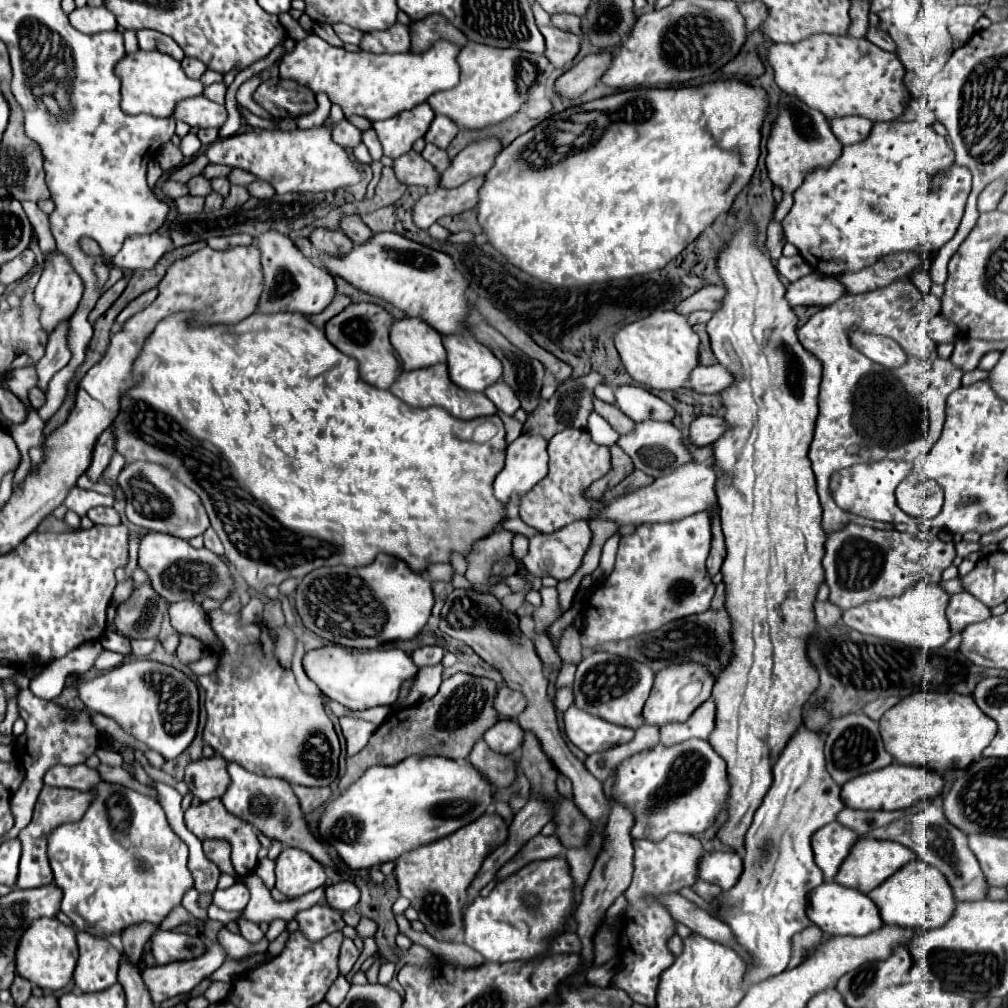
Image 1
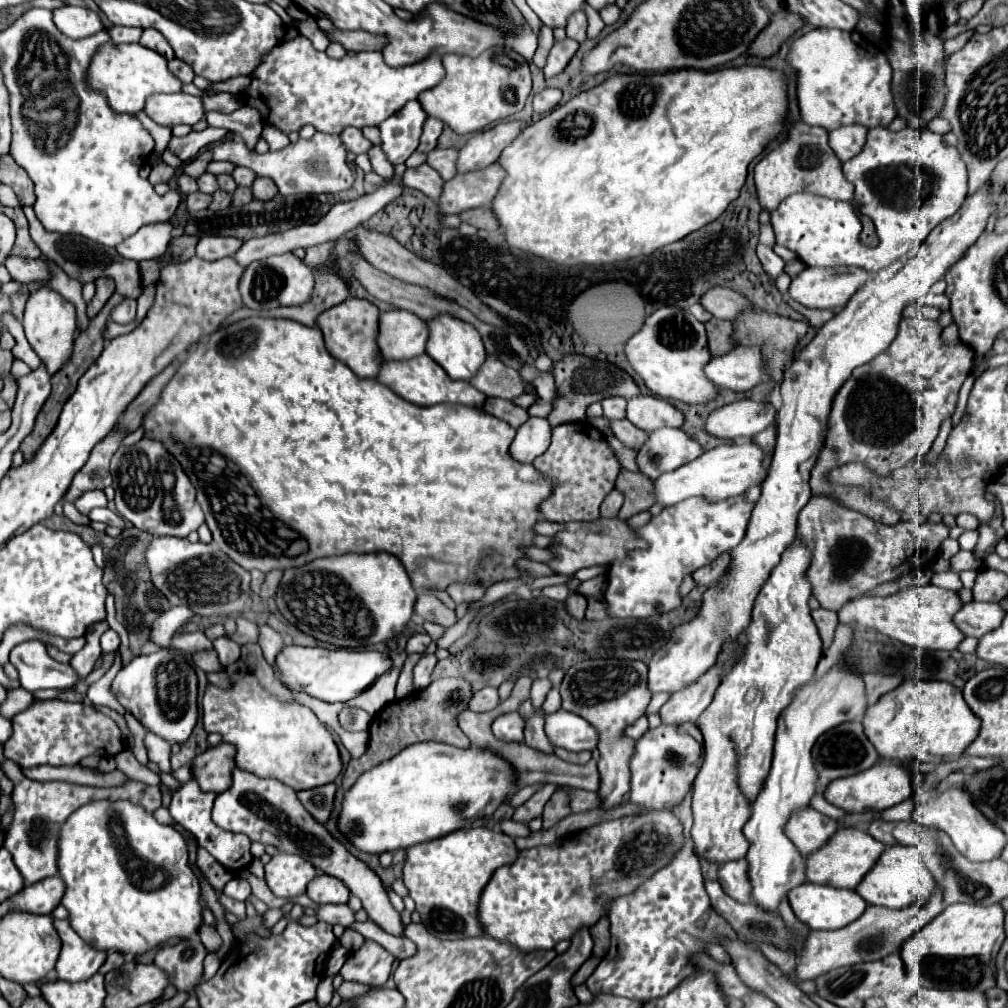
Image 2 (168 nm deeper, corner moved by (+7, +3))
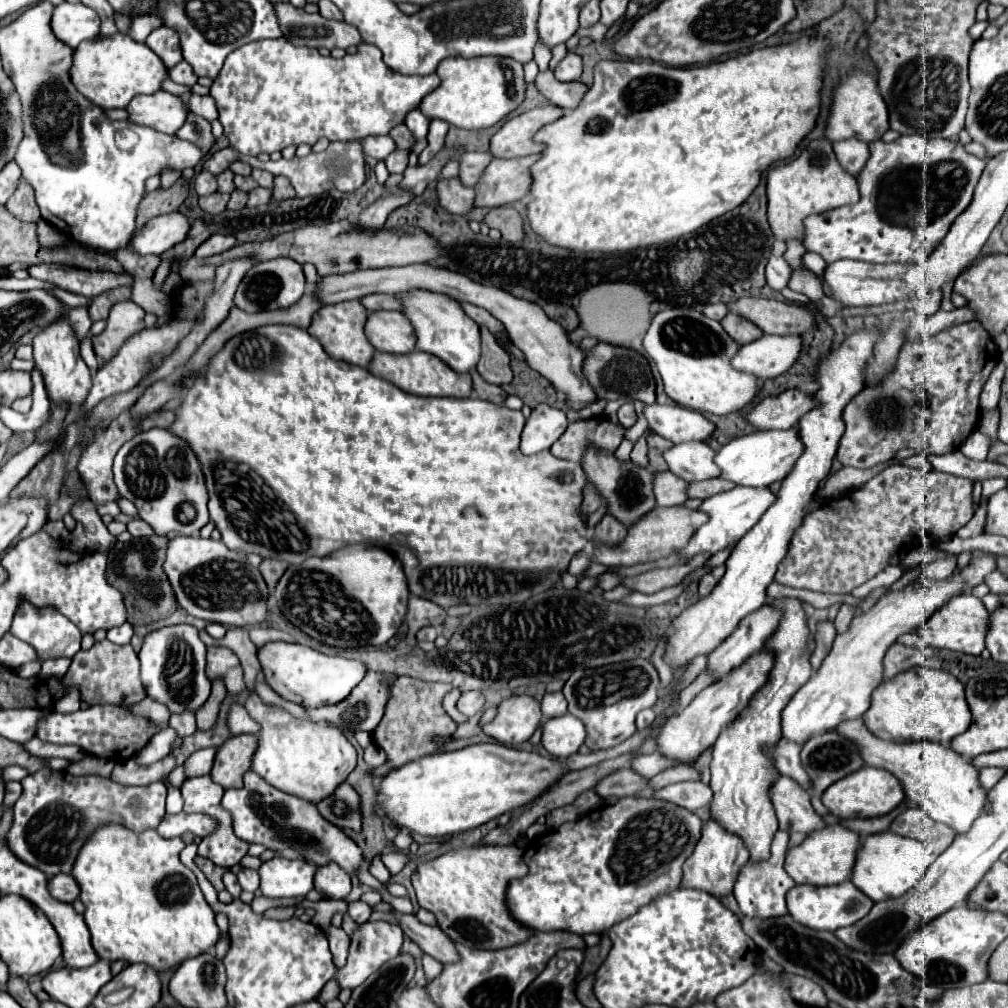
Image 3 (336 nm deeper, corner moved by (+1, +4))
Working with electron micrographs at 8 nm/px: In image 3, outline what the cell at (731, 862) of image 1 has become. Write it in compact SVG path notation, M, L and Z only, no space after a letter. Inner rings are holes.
M778 830L776 832L776 844L772 846L772 856L766 862L762 862L762 864L748 862L742 868L742 872L740 872L738 880L736 880L736 886L734 886L734 896L736 896L740 912L744 916L748 916L748 918L778 918L778 916L788 914L784 896L794 886L794 880L782 868L784 866L784 852L786 852L786 846L788 846L788 838L790 838L788 832Z

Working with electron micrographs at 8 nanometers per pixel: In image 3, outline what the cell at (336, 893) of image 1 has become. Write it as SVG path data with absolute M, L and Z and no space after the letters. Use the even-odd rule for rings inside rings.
M330 862L330 864L318 866L314 874L314 888L326 898L340 900L350 894L352 886L350 886L350 876L336 862Z

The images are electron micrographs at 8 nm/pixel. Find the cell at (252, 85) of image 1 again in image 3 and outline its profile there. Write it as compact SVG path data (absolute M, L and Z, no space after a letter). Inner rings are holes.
M190 94L190 96L188 96L188 108L190 108L194 114L198 114L198 116L206 118L208 122L212 122L212 120L216 120L216 118L218 118L216 102L214 102L214 98L210 98L210 96Z

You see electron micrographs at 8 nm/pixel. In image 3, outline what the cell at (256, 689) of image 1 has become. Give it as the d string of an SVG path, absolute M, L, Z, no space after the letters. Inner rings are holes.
M254 694L246 700L246 710L262 726L258 732L258 750L252 760L252 770L270 786L316 804L328 798L354 770L356 750L336 726L298 720L282 708L264 704Z

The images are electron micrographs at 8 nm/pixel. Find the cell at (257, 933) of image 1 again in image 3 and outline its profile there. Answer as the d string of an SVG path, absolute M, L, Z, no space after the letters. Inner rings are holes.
M226 870L224 872L224 876L222 876L222 880L224 880L224 886L226 886L226 890L234 896L234 898L238 898L240 896L240 892L242 892L242 888L238 886L238 880L236 880L236 874L232 872L232 870Z

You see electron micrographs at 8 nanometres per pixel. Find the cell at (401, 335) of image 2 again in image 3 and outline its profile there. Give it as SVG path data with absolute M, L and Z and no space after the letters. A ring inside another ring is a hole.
M378 310L370 312L366 318L364 334L368 342L380 350L390 354L408 354L416 348L414 328L408 318L402 318L402 312Z

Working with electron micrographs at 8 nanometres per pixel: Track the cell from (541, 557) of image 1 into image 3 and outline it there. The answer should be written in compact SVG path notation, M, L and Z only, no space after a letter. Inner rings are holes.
M684 506L654 508L652 512L646 514L646 518L642 518L628 530L628 536L620 546L594 548L594 562L606 564L606 566L634 566L638 562L650 562L650 560L670 556L682 550L686 542L690 542L690 538L694 536L698 526L702 526L702 522L708 522L708 514L702 510L690 510Z

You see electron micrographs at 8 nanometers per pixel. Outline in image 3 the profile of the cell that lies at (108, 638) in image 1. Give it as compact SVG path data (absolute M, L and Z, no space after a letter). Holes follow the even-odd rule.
M124 622L122 626L108 630L108 640L114 642L114 644L130 644L132 634L134 634L134 632L132 632L132 626L130 626L128 622Z

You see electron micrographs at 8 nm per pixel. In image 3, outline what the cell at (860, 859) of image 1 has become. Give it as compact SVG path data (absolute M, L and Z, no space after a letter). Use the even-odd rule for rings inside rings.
M824 826L822 830L806 836L798 846L790 846L786 850L784 870L796 884L842 884L850 878L850 870L860 846L860 836L846 830L844 826Z

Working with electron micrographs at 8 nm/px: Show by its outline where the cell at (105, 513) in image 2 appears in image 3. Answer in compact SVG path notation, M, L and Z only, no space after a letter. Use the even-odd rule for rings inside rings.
M134 518L134 520L128 522L128 532L130 532L132 536L152 536L152 534L154 534L154 528L152 528L150 524L146 524L144 520Z

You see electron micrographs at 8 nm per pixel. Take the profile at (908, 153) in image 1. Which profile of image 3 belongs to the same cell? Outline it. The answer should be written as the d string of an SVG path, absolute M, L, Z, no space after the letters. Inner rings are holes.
M912 134L912 136L900 136L890 144L882 140L872 142L870 160L864 172L858 176L860 202L806 218L804 248L808 252L820 254L828 264L842 258L874 262L874 264L910 262L922 258L926 260L936 250L938 242L944 240L952 222L972 202L974 188L982 176L984 166L986 162L968 154L960 142L952 142L946 138L924 138Z

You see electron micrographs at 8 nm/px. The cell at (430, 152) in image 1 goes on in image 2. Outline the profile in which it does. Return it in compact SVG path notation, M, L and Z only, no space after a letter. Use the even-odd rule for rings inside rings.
M434 149L428 153L428 165L436 171L440 171L442 179L452 179L456 175L456 159L458 151L456 149Z

